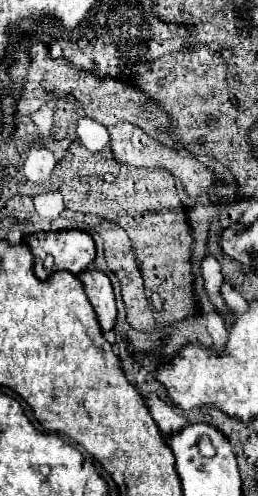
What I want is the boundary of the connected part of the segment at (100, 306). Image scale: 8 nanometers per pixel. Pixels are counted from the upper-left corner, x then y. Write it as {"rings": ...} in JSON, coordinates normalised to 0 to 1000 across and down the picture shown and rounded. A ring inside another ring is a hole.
{"rings":[[[329,544],[298,560],[329,581],[329,593],[376,633],[391,665],[399,669],[438,665],[453,645],[453,617],[446,617],[446,593],[422,560],[391,544]]]}

